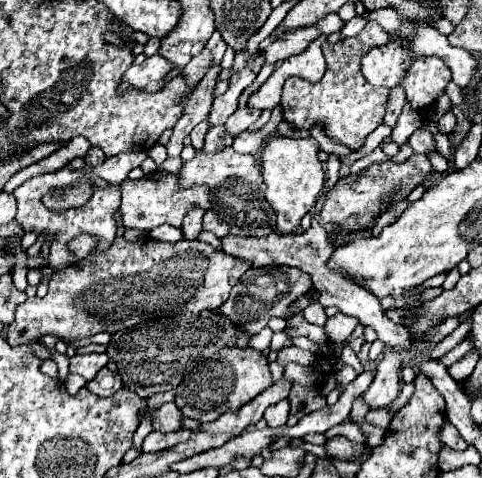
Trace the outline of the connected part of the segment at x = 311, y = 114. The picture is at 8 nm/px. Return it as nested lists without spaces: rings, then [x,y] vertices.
[[[369,21],[357,37],[343,39],[337,45],[323,43],[323,53],[327,59],[327,73],[321,81],[309,83],[299,77],[289,77],[283,85],[281,109],[283,119],[293,123],[297,129],[311,129],[315,123],[325,127],[327,137],[337,139],[341,145],[347,145],[351,151],[357,151],[365,145],[369,133],[373,133],[385,115],[385,103],[389,89],[373,87],[361,73],[361,59],[369,49],[379,47],[389,41],[389,33],[383,31],[375,21]]]

